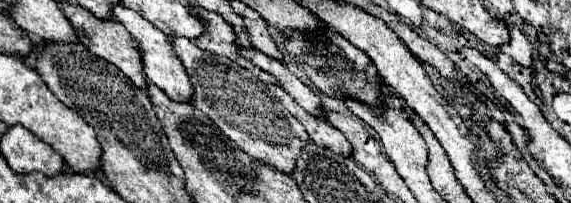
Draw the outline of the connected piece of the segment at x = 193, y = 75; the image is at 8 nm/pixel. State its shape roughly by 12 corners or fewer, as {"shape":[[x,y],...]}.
{"shape":[[171,44],[189,102],[249,156],[291,174],[303,124],[237,62]]}

